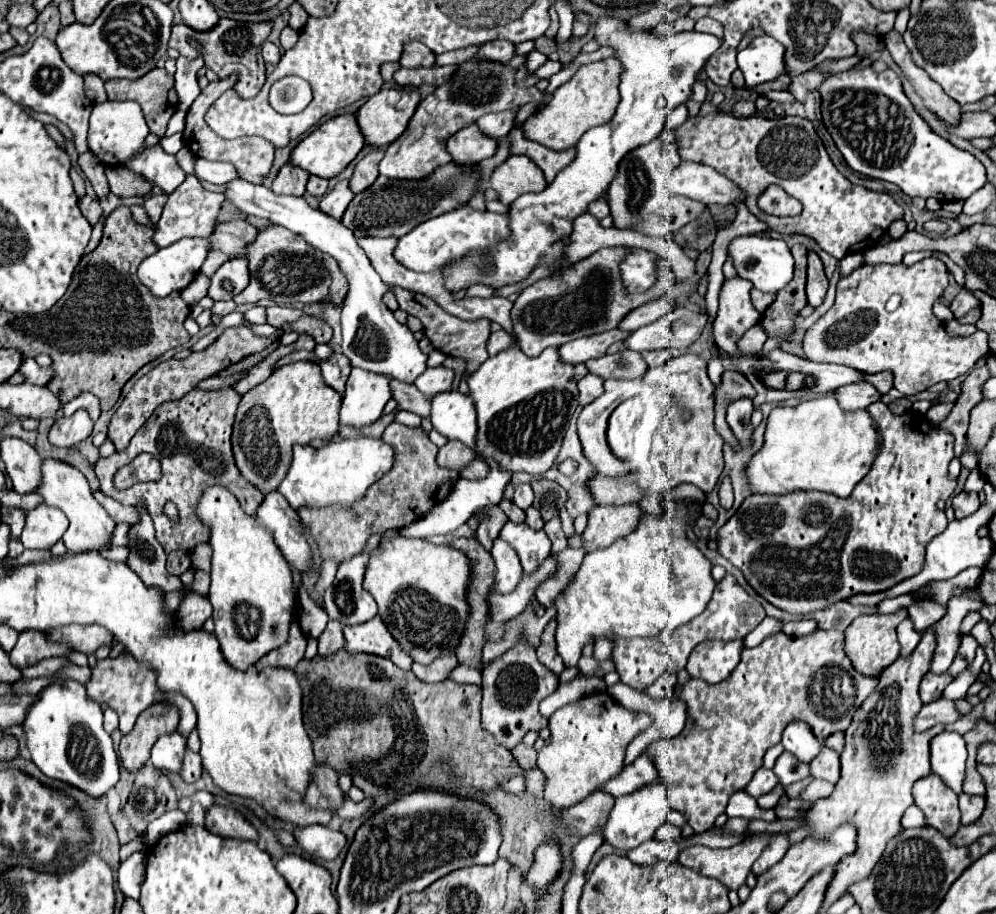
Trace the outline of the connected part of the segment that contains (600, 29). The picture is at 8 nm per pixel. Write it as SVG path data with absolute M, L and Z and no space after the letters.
M600 16L594 22L594 38L600 46L612 48L614 58L622 64L620 74L620 104L616 116L596 128L590 128L576 144L576 160L574 164L560 170L554 182L538 192L524 194L510 206L510 228L512 238L494 248L492 262L496 272L492 276L482 276L478 254L470 254L444 270L446 288L458 292L468 288L470 284L482 282L494 288L520 282L526 278L538 264L538 258L546 252L546 248L558 238L566 238L572 232L572 220L578 214L588 210L588 204L602 196L616 176L618 162L630 150L654 140L666 126L670 110L686 104L692 98L692 86L696 76L704 70L706 58L710 58L720 46L722 38L706 32L678 32L674 36L658 36L654 30L632 30L628 20L616 16Z

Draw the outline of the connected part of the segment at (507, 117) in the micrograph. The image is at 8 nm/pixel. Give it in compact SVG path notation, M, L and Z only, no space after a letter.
M500 112L500 114L486 114L476 124L484 134L492 136L494 140L500 140L510 132L512 120L514 120L514 112Z

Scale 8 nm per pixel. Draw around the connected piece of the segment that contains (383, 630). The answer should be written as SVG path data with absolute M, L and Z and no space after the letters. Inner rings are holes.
M374 616L374 620L368 620L366 624L346 626L344 638L348 652L378 654L390 658L402 670L410 670L412 666L412 658L406 652L402 652L398 642L390 636L386 624L382 624L380 616Z

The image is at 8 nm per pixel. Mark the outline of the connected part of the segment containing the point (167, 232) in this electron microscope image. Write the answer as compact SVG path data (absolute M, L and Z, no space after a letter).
M186 174L186 180L168 196L162 218L158 220L158 224L154 228L154 236L152 236L154 244L158 248L164 248L164 246L178 242L180 238L186 238L186 236L208 236L208 234L212 234L222 202L224 202L224 194L204 190L196 176Z

